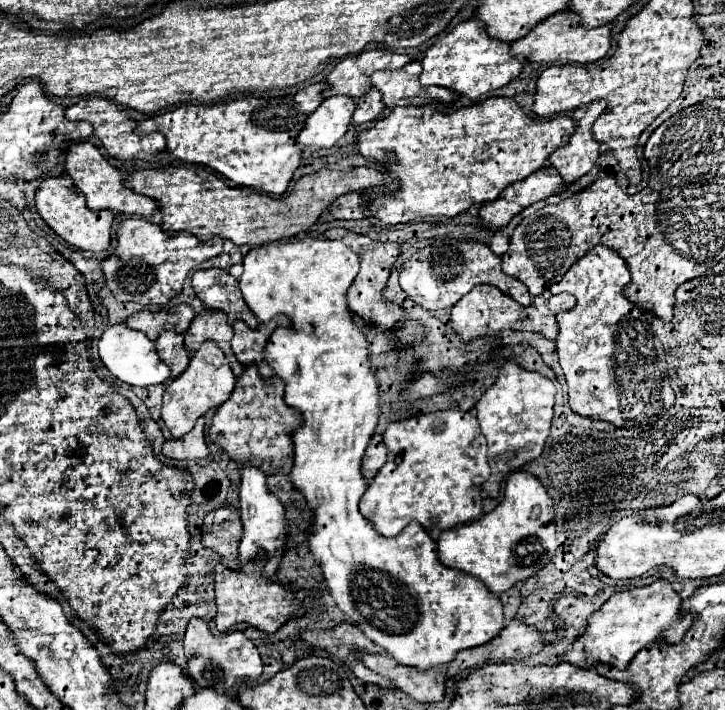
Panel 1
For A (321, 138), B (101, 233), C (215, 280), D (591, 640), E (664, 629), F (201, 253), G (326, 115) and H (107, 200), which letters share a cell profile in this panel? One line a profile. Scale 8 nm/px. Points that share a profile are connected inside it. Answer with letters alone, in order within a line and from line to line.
A G
B
C
D E
F
H

